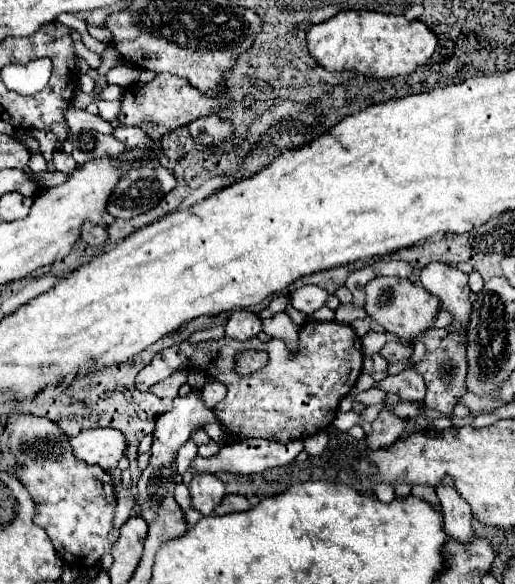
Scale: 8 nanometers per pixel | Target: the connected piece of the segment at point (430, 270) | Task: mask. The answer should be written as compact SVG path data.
M431 261L421 269L419 283L435 297L441 299L443 309L455 315L453 327L461 333L467 333L469 313L471 313L471 289L467 285L467 275L457 267L451 267L441 261Z

